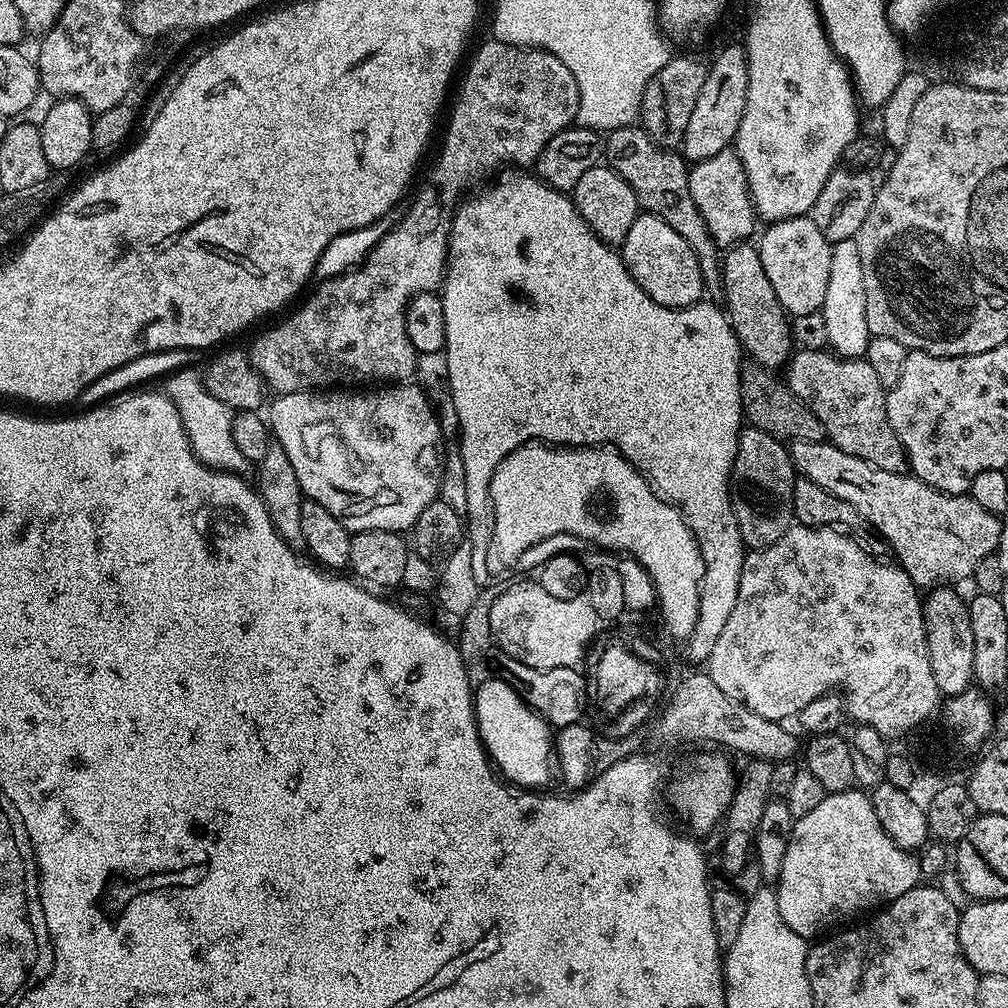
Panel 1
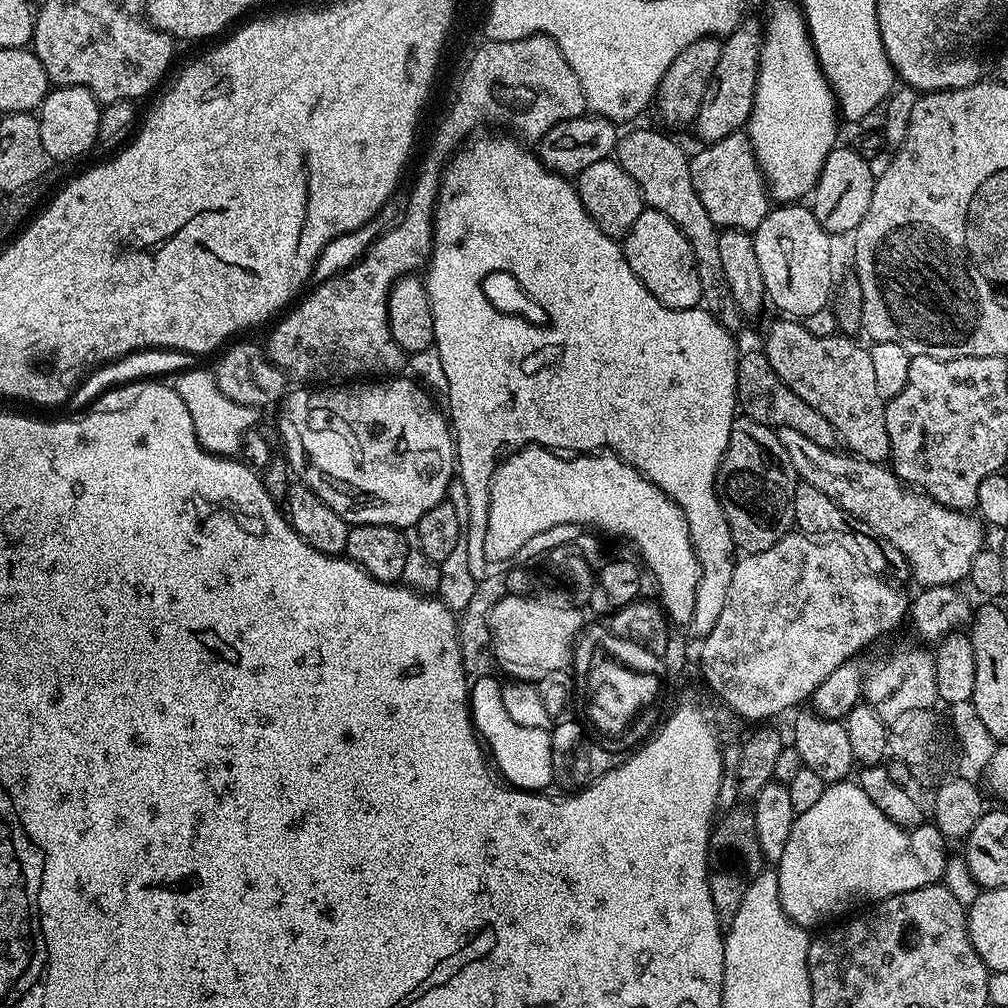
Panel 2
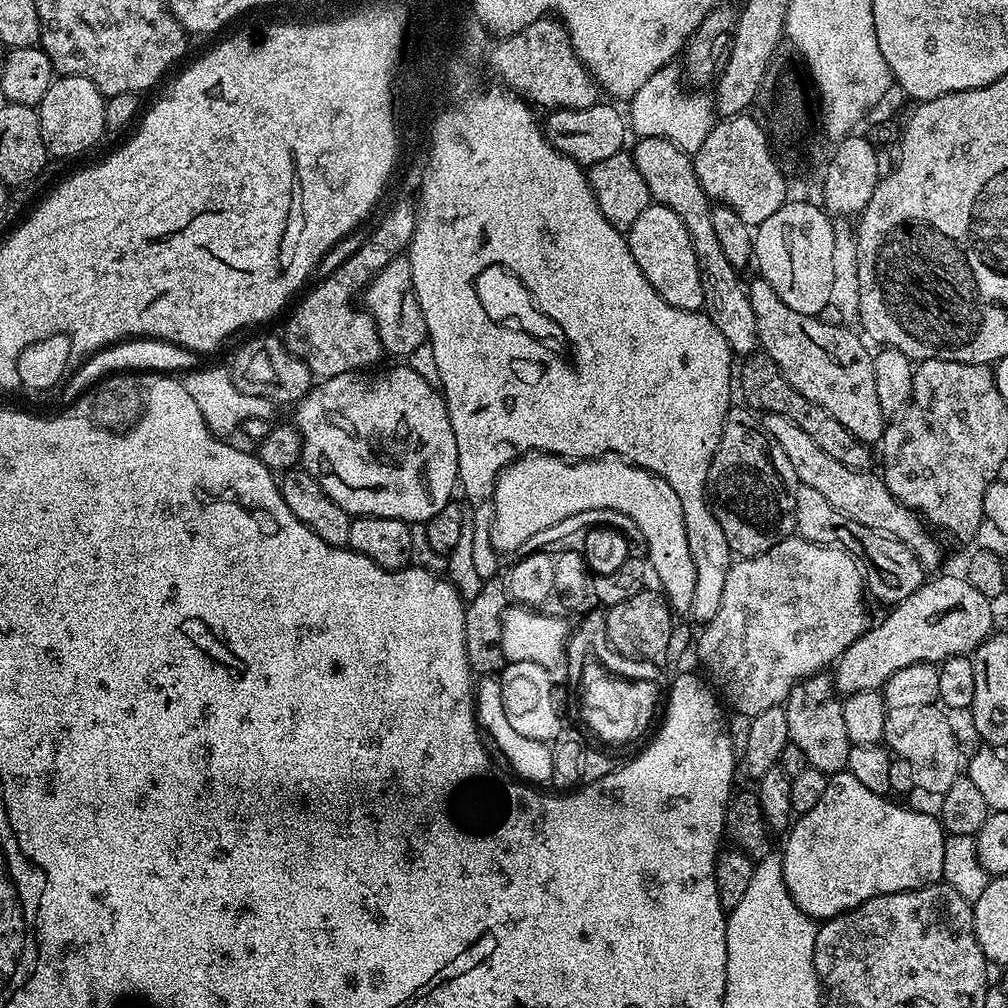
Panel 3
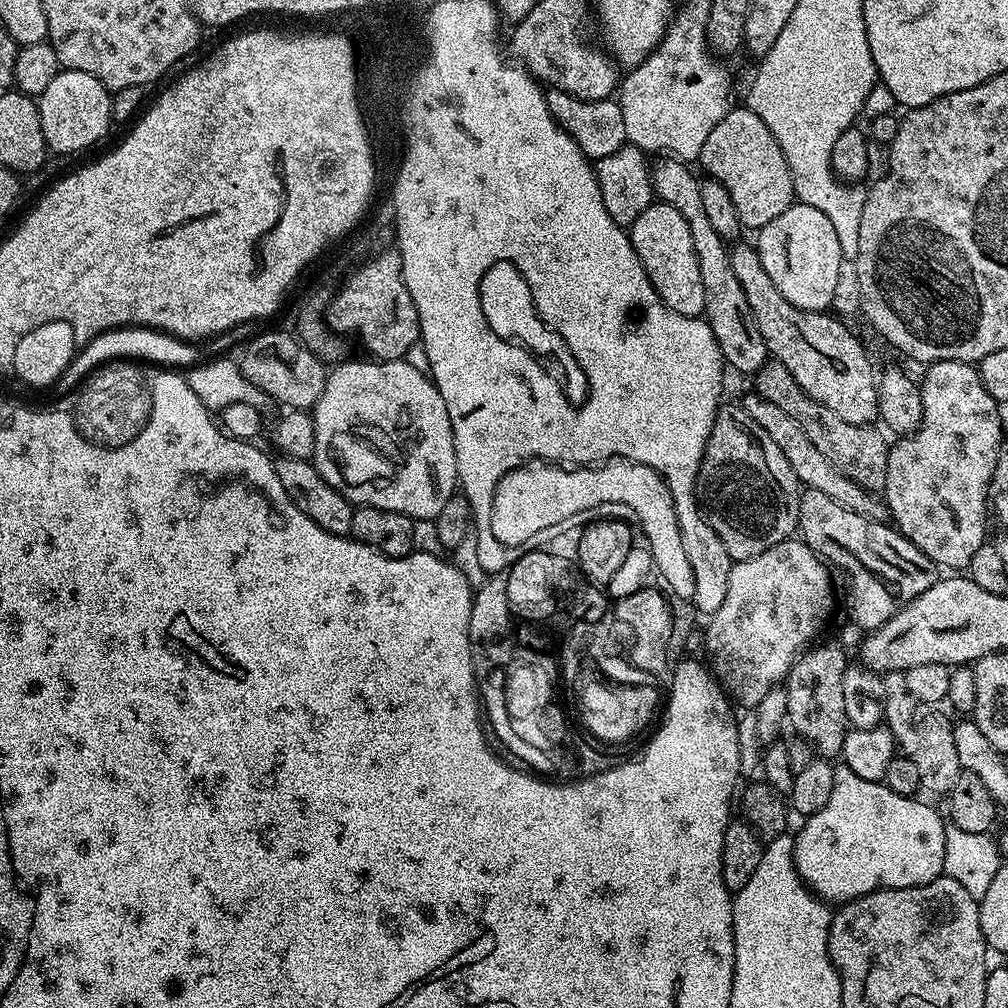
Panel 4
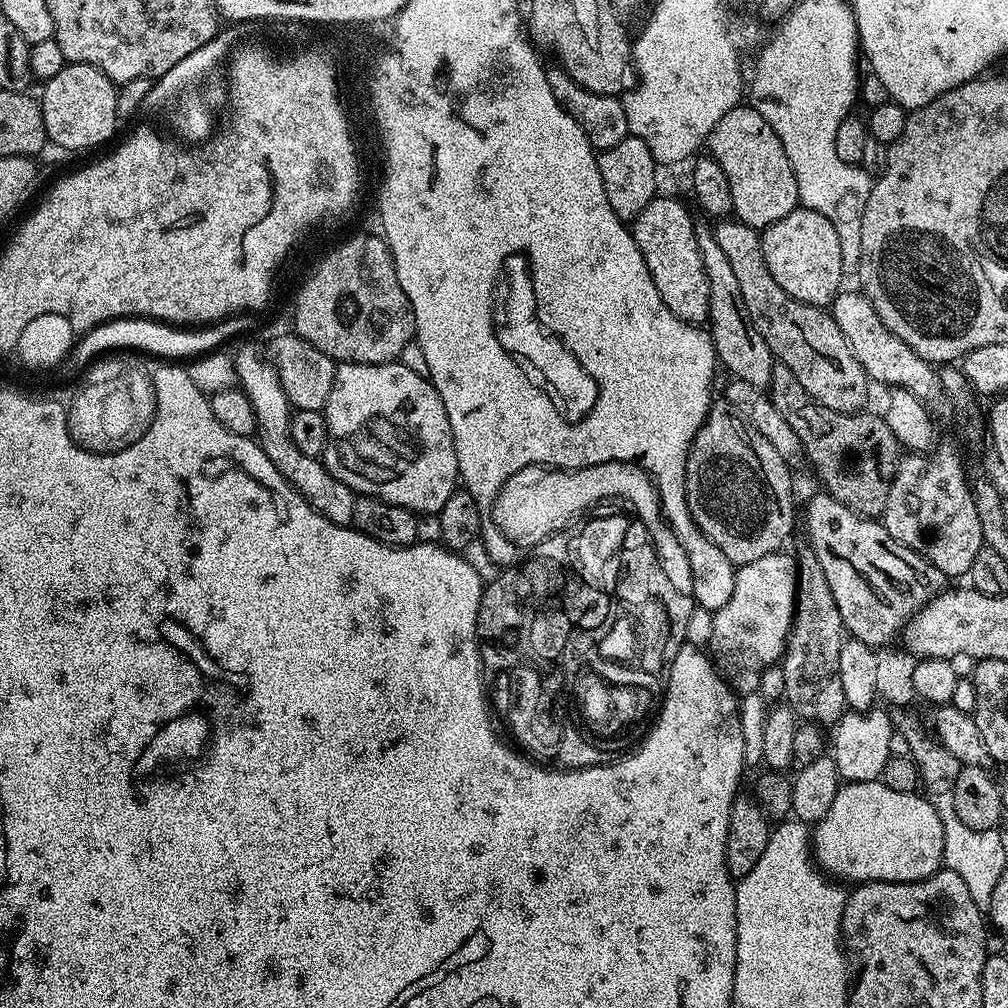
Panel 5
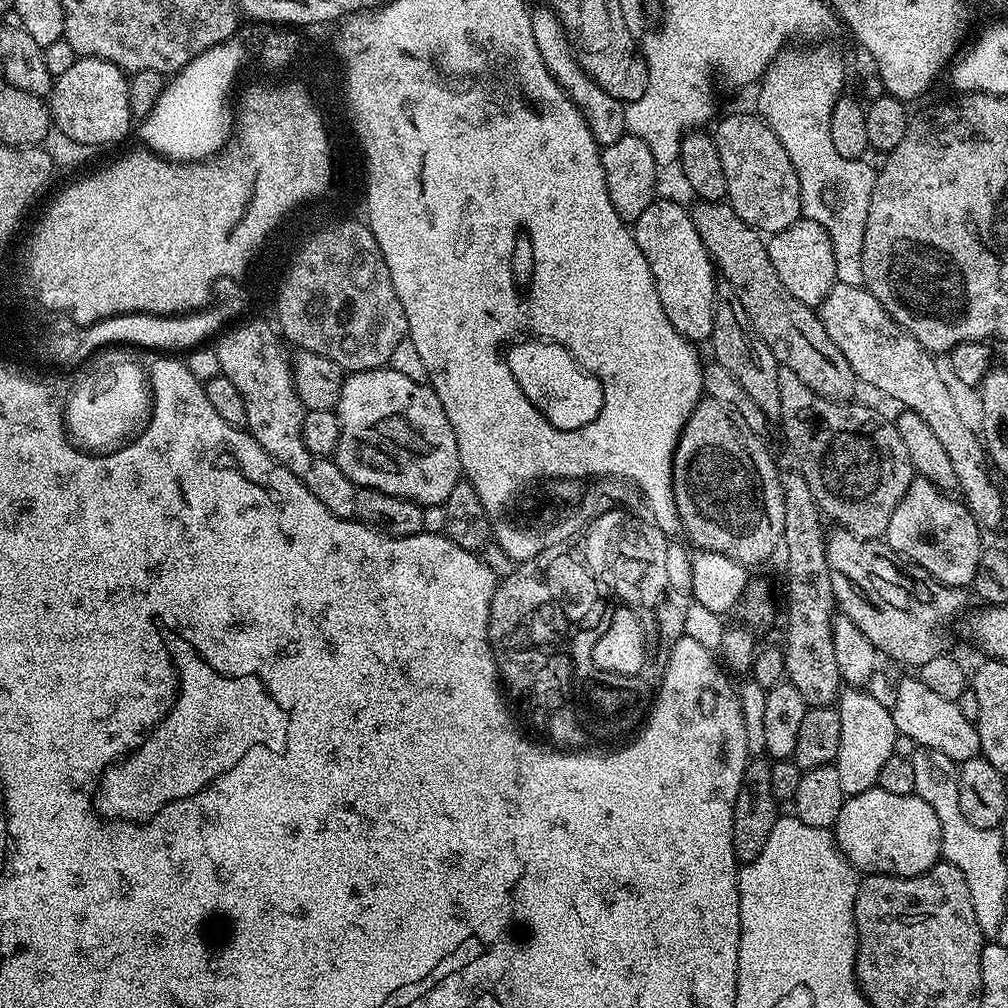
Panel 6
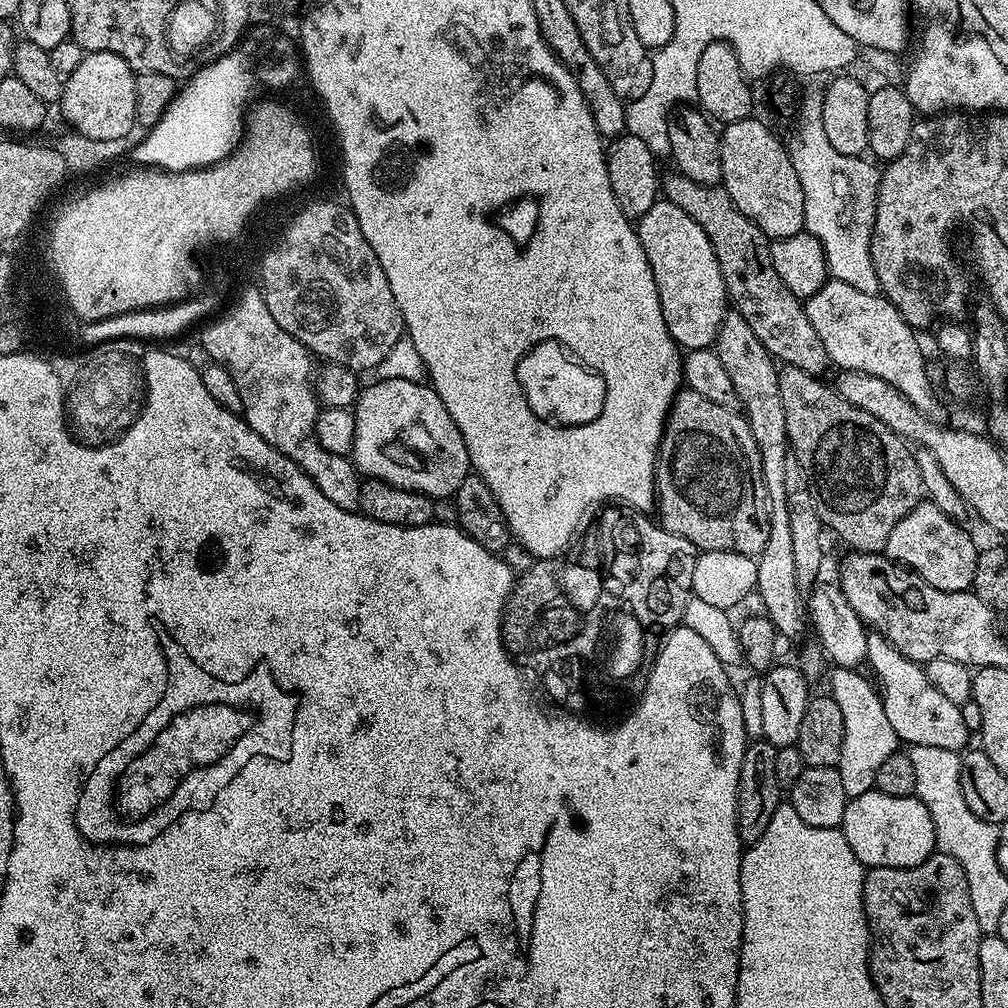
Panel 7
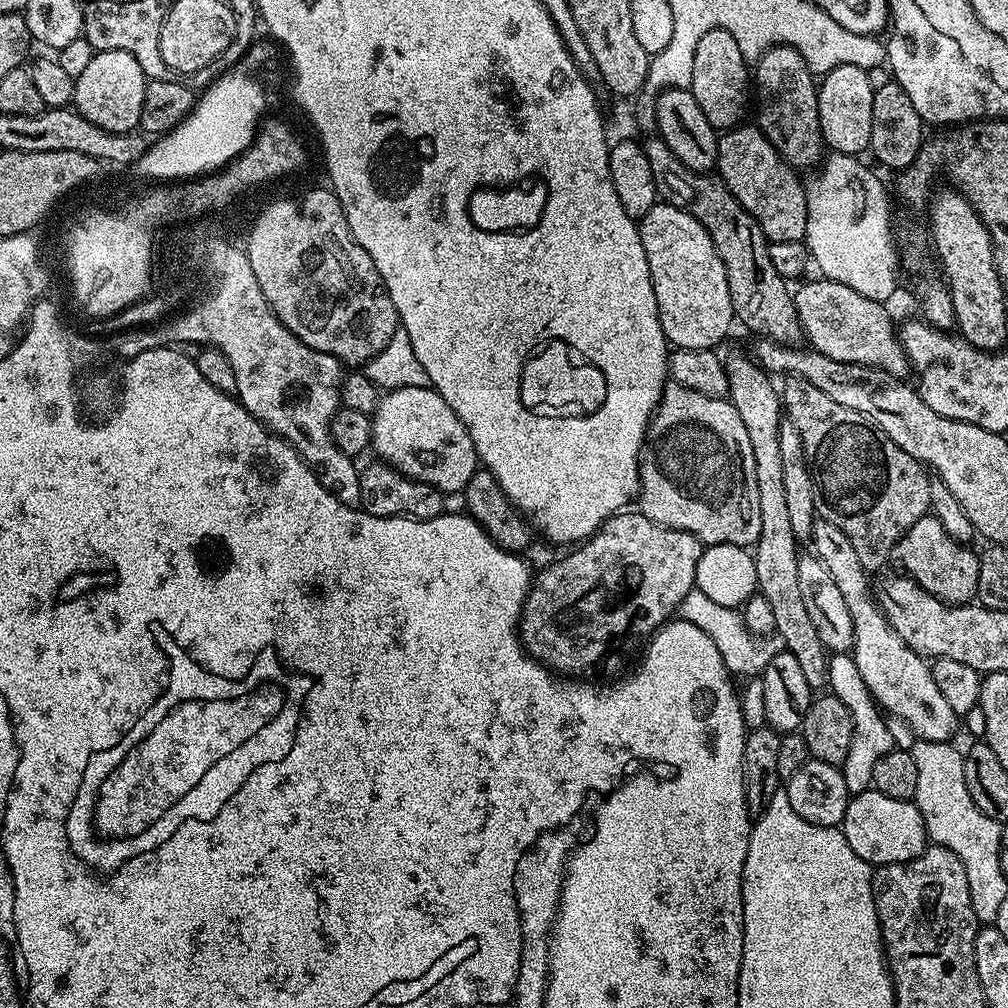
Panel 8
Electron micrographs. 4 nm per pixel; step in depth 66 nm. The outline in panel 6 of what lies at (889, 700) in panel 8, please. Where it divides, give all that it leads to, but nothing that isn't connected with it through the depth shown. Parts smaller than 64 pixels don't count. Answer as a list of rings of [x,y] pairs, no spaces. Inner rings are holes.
[[[920,679],[904,680],[896,688],[896,701],[891,701],[892,717],[897,733],[913,740],[921,749],[942,754],[953,762],[963,762],[980,755],[980,735],[975,723],[962,715],[959,703],[947,700]]]

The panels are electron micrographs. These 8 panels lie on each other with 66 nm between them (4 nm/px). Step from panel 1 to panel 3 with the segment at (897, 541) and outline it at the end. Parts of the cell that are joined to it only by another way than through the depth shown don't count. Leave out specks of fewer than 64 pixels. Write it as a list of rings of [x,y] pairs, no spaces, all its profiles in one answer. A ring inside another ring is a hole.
[[[763,413],[762,423],[770,438],[774,438],[774,442],[782,446],[786,458],[790,458],[790,466],[794,466],[794,474],[800,484],[810,486],[810,490],[818,490],[818,494],[822,494],[834,510],[854,518],[854,522],[862,522],[862,526],[870,526],[875,532],[892,536],[905,544],[925,570],[939,566],[940,544],[931,536],[933,533],[929,525],[911,508],[896,500],[877,473],[875,476],[872,470],[851,468],[838,462],[838,458],[830,458],[822,446],[812,441],[804,431],[798,430],[798,425],[790,422],[790,418],[782,418],[782,414]]]

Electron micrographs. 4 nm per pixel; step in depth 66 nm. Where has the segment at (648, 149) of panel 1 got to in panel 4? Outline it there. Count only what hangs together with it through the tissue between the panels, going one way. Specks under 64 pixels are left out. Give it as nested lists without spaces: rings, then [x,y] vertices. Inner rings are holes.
[[[671,158],[657,160],[660,161],[657,164],[655,161],[650,168],[653,193],[663,203],[678,209],[692,231],[702,270],[702,286],[706,290],[703,319],[707,320],[710,330],[714,330],[714,338],[718,342],[725,365],[729,369],[737,368],[740,372],[754,374],[763,366],[765,360],[769,359],[770,353],[758,330],[758,322],[750,310],[750,302],[746,302],[742,282],[738,282],[734,275],[734,266],[730,266],[729,245],[716,233],[714,226],[710,226],[710,218],[706,218],[706,206],[702,206],[700,180],[688,169],[691,167],[685,161]]]

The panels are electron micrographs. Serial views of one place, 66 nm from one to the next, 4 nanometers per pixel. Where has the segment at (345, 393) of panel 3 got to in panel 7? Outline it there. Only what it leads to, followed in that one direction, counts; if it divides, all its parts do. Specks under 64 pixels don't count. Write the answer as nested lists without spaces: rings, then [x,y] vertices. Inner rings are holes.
[[[402,378],[393,380],[377,379],[376,384],[361,387],[354,405],[356,425],[354,426],[354,446],[350,459],[361,477],[381,480],[395,488],[420,492],[423,496],[455,497],[458,486],[470,474],[472,463],[466,450],[466,442],[450,418],[450,410],[442,406],[442,398],[427,383],[406,382]]]

